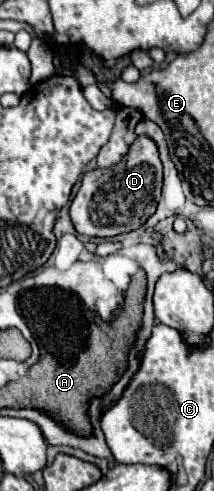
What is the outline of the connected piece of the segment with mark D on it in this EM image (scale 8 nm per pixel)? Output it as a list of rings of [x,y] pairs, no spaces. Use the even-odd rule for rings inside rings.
[[[138,136],[136,142],[130,146],[128,154],[116,166],[96,168],[84,174],[82,186],[70,206],[72,224],[76,232],[86,234],[86,236],[116,236],[122,232],[136,230],[154,214],[158,198],[160,198],[160,190],[162,190],[162,162],[158,156],[158,146],[148,136]]]

